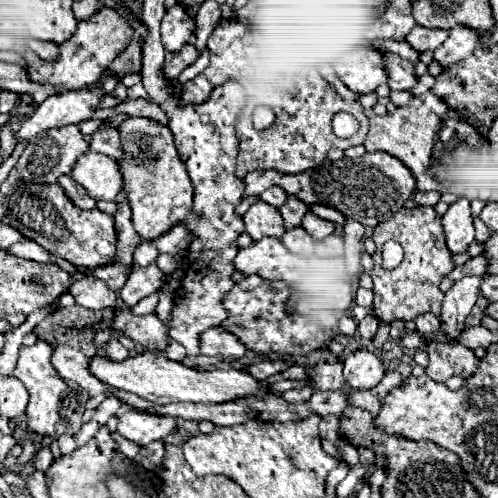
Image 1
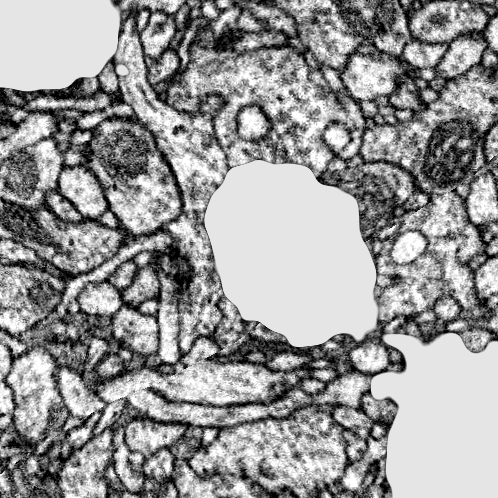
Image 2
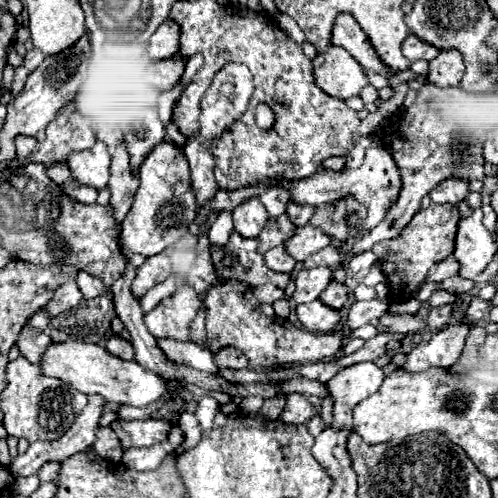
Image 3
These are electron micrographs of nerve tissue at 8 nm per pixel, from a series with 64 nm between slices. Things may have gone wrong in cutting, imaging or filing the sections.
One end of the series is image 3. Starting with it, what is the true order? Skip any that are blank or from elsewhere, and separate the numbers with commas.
3, 1, 2

